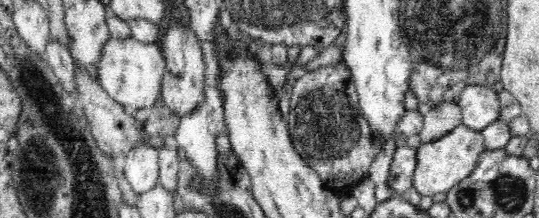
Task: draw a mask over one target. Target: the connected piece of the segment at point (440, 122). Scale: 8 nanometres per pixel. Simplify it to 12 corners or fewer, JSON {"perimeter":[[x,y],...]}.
{"perimeter":[[441,103],[423,117],[422,144],[460,124],[460,106]]}

